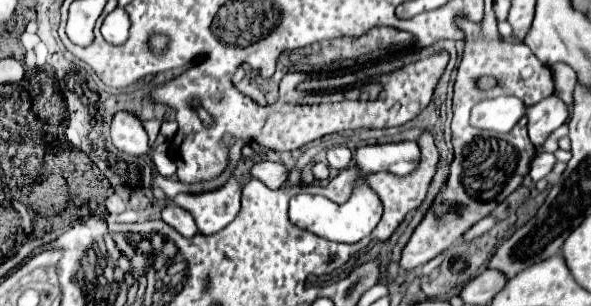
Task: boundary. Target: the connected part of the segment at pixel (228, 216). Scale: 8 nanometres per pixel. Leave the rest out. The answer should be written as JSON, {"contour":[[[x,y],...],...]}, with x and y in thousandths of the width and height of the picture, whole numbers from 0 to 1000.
{"contour":[[[389,575],[386,595],[365,621],[338,634],[305,627],[294,660],[328,706],[342,765],[365,765],[399,712],[406,686],[409,608],[406,582]]]}

